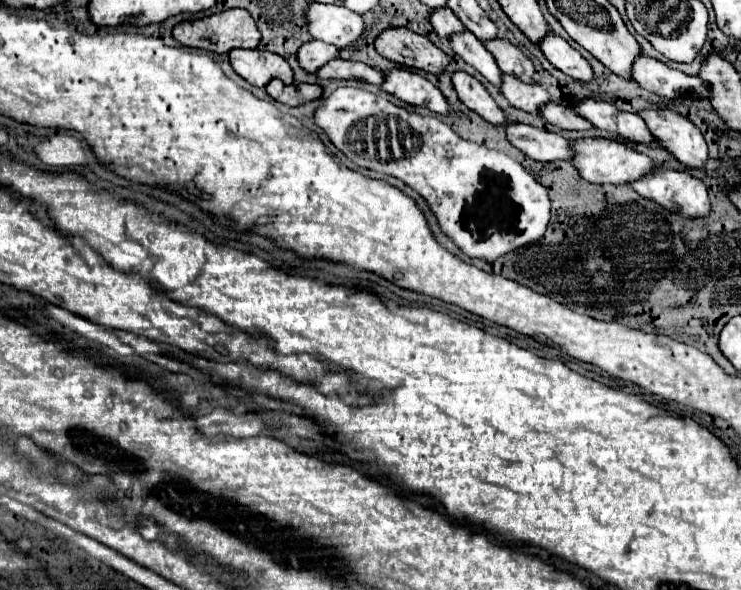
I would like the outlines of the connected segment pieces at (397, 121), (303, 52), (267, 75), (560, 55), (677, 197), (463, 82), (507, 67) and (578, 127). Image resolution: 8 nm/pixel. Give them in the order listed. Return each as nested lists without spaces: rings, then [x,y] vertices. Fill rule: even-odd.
[[[339,87],[315,111],[315,125],[321,127],[331,143],[345,153],[357,167],[373,169],[401,179],[415,189],[433,211],[441,231],[469,257],[495,261],[501,255],[529,245],[543,237],[549,223],[547,189],[537,183],[525,167],[505,153],[461,139],[447,123],[433,115],[419,115],[363,89]],[[377,145],[393,145],[393,159],[381,159]]]
[[[307,41],[297,51],[297,61],[303,71],[315,73],[321,65],[329,63],[339,55],[339,49],[335,45],[323,43],[323,41]]]
[[[231,49],[231,67],[237,75],[249,81],[255,87],[265,87],[271,79],[281,79],[283,83],[293,83],[293,71],[289,63],[269,51],[249,51],[249,49]]]
[[[549,33],[537,45],[543,51],[543,55],[547,57],[547,61],[553,67],[557,67],[559,71],[563,71],[565,75],[579,79],[579,81],[591,81],[593,79],[593,69],[587,63],[587,59],[579,51],[575,51],[563,37]]]
[[[655,167],[651,173],[631,181],[631,187],[661,207],[687,217],[709,213],[709,195],[701,179],[687,171]]]
[[[455,71],[451,75],[453,87],[459,95],[459,99],[477,115],[481,115],[485,121],[495,123],[495,125],[505,125],[505,115],[493,101],[493,97],[487,93],[487,89],[469,73],[465,71]]]
[[[491,39],[491,41],[483,41],[483,45],[491,51],[491,55],[495,57],[499,69],[503,73],[513,73],[515,77],[519,77],[525,83],[533,83],[533,63],[523,55],[523,51],[519,47],[515,47],[513,43],[509,43],[507,39]]]
[[[549,101],[547,105],[543,105],[543,107],[539,109],[539,115],[541,115],[547,123],[557,125],[557,127],[561,127],[561,129],[573,129],[573,131],[593,131],[593,129],[595,129],[595,127],[589,125],[583,117],[575,115],[569,107],[559,105],[559,103],[555,103],[555,101]]]

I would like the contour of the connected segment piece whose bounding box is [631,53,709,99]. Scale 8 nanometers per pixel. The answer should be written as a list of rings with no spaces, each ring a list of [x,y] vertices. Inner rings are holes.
[[[643,53],[633,61],[631,77],[647,91],[653,91],[667,99],[673,99],[681,93],[691,93],[691,95],[699,95],[699,97],[709,95],[707,85],[699,77],[685,75],[685,73],[671,69],[665,63],[651,59]]]

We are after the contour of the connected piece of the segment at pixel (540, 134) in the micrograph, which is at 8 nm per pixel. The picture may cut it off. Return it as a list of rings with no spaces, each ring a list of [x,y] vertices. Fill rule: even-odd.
[[[507,123],[507,141],[523,151],[529,159],[547,163],[547,161],[569,161],[573,151],[569,149],[569,141],[557,133],[549,133],[545,129],[537,129],[525,123]]]

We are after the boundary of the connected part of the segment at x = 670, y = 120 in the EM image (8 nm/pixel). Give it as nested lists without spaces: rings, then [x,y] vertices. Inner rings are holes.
[[[671,109],[639,111],[651,135],[685,167],[703,167],[709,159],[701,131],[681,113]]]

